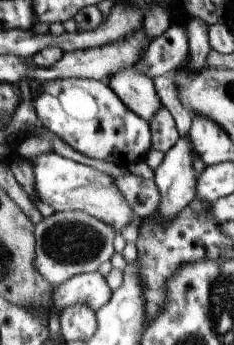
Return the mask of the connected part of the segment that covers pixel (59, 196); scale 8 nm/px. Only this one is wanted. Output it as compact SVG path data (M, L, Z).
M55 153L39 154L30 161L35 172L34 194L53 210L86 212L109 224L109 228L115 230L115 236L120 236L130 222L140 218L129 208L127 200L115 184L115 179L110 175Z

